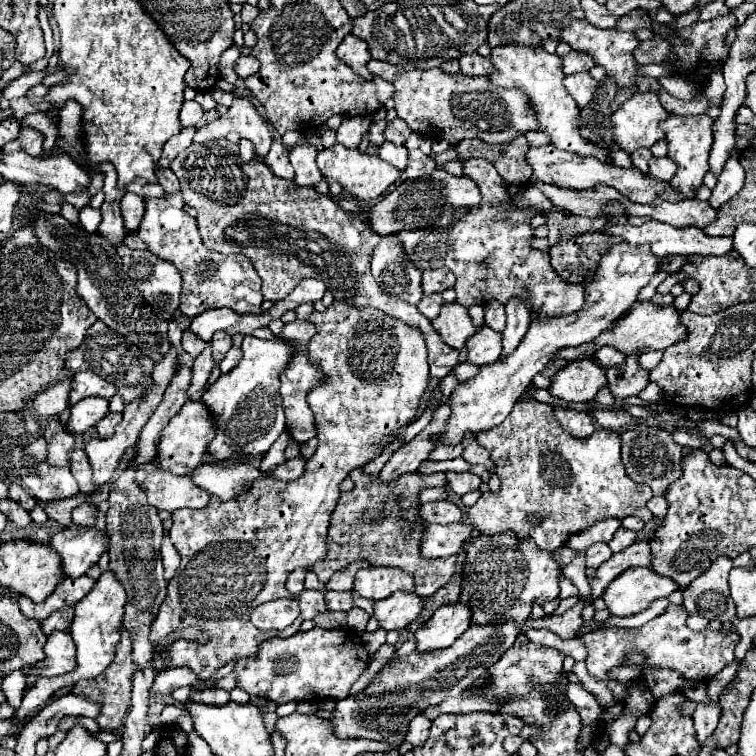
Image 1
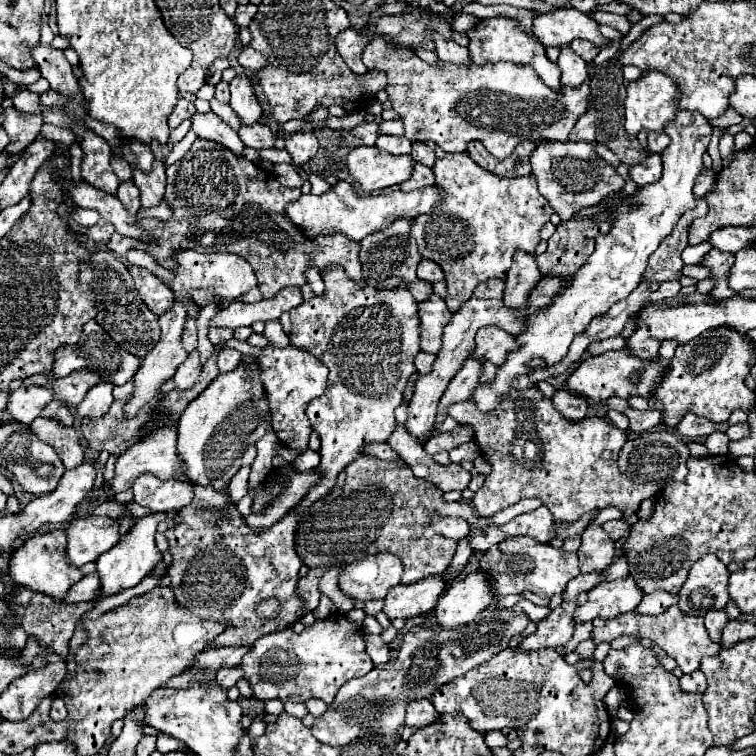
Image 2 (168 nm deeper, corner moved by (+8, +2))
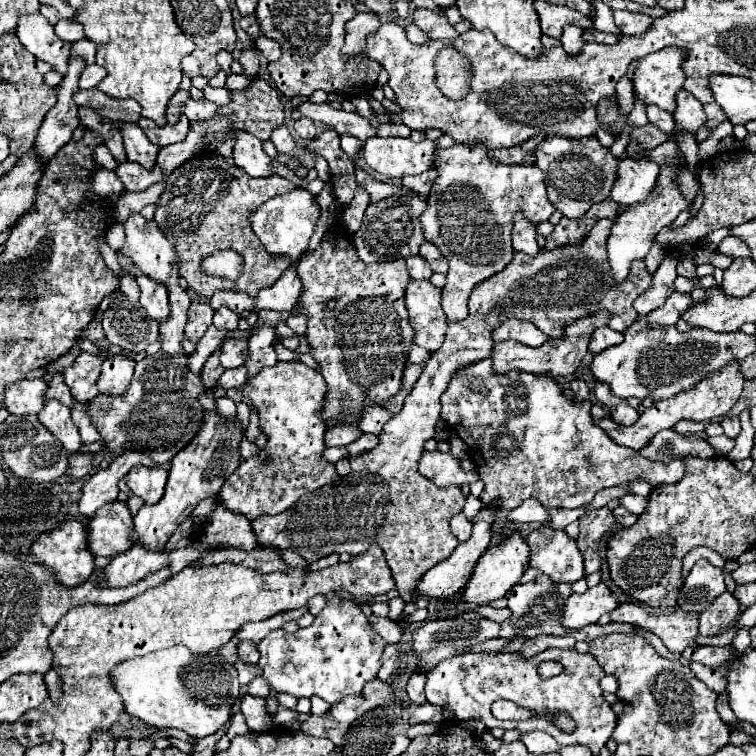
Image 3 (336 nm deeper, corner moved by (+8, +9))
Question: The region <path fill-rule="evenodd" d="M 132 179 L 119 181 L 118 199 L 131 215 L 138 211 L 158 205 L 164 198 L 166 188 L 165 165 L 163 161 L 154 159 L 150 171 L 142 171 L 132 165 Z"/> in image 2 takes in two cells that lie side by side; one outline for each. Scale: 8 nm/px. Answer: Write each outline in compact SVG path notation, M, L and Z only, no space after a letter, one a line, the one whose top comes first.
M154 159L150 171L142 171L132 165L132 179L141 192L141 208L147 209L158 205L164 198L166 188L165 165L163 161Z
M133 179L119 181L116 195L131 215L136 216L138 214L141 209L141 192L134 184Z

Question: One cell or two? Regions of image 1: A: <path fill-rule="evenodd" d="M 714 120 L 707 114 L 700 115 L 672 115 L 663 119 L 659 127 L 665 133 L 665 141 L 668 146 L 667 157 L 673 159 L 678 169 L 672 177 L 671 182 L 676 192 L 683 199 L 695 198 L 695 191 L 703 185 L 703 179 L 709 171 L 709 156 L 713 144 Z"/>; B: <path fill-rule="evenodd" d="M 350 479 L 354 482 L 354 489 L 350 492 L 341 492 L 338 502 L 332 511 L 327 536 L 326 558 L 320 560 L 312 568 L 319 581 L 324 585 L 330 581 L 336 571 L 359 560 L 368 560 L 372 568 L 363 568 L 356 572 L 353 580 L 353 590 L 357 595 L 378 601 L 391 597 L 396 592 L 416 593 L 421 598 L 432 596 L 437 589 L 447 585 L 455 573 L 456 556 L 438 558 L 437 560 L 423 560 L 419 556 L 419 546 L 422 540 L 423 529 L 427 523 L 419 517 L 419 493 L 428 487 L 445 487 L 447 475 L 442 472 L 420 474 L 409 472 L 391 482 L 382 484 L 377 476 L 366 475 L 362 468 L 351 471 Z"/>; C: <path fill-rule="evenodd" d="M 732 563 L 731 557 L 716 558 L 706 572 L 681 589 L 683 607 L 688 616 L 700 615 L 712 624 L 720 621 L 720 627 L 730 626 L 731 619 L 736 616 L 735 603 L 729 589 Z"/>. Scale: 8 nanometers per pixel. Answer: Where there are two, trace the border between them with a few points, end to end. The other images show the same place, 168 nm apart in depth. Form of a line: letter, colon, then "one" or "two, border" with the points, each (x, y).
A: one
B: two, border (372, 566), (395, 566), (405, 570), (413, 579), (414, 591)
C: one

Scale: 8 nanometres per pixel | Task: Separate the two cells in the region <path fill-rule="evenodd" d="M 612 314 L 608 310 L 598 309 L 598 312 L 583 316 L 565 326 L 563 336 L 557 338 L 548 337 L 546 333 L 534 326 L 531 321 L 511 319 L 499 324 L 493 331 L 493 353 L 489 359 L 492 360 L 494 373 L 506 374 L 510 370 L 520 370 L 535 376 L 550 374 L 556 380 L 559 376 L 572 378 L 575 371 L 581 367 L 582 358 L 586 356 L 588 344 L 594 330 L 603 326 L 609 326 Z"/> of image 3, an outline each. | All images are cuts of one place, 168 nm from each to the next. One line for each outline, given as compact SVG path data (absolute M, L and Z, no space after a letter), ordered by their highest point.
M598 309L598 312L578 318L578 320L574 320L571 324L565 326L563 336L557 338L549 337L545 344L537 347L526 346L526 344L521 344L515 340L496 342L494 343L493 353L489 356L489 359L492 360L492 369L497 374L506 374L510 370L523 370L523 372L528 372L535 376L550 374L556 380L560 380L559 376L568 376L567 379L570 379L575 371L581 367L582 358L589 351L588 344L594 330L609 326L611 316L610 311Z
M511 319L494 328L493 342L502 342L503 340L515 340L526 344L526 346L537 347L545 344L549 337L531 321Z

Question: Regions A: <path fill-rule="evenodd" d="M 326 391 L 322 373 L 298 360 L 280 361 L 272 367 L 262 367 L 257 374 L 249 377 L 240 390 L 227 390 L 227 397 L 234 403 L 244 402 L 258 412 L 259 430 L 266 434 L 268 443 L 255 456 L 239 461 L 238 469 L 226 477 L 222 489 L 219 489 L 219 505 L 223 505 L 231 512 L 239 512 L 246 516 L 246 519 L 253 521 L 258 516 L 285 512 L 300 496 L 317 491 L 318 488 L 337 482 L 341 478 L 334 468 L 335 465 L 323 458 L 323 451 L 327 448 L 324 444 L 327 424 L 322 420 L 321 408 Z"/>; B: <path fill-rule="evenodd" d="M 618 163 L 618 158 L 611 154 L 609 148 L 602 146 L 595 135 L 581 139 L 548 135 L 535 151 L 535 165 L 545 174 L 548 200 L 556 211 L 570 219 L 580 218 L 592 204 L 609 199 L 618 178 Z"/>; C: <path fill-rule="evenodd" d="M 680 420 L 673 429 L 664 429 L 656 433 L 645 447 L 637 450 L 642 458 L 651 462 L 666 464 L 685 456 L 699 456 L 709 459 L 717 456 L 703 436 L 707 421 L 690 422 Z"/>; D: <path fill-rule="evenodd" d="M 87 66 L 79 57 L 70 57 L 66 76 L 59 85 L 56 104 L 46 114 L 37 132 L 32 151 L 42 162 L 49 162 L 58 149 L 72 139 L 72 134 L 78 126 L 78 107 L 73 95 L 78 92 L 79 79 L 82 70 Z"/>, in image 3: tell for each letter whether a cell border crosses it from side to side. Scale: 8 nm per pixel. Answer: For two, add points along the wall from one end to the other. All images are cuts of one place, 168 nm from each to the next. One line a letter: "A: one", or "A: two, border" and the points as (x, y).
A: one
B: one
C: two, border (673, 430), (684, 435), (700, 434), (702, 436)
D: one

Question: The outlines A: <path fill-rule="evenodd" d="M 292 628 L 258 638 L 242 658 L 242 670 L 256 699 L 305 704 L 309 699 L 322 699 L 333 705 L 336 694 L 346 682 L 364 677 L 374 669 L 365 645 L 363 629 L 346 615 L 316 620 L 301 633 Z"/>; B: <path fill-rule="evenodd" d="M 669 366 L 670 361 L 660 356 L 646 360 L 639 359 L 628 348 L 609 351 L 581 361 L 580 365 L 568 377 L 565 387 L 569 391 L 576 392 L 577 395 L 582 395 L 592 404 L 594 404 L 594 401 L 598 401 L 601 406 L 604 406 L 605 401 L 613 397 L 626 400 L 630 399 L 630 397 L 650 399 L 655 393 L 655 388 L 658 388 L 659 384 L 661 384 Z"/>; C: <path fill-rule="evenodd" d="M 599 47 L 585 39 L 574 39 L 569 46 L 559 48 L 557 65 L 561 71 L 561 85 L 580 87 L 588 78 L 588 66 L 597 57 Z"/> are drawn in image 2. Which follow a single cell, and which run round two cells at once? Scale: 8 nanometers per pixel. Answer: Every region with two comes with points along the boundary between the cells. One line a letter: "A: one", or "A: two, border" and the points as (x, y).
A: one
B: one
C: two, border (569, 45), (578, 54), (587, 63)

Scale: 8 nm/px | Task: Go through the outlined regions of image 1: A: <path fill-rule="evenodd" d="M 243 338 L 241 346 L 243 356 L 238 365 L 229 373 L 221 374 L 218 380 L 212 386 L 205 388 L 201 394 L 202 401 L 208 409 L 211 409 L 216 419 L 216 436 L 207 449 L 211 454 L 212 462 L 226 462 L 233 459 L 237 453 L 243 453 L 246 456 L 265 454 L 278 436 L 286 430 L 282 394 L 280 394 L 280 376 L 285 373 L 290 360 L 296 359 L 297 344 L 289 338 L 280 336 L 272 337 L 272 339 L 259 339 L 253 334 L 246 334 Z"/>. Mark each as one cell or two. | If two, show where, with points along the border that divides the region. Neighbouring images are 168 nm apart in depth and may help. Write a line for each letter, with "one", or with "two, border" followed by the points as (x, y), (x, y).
A: one

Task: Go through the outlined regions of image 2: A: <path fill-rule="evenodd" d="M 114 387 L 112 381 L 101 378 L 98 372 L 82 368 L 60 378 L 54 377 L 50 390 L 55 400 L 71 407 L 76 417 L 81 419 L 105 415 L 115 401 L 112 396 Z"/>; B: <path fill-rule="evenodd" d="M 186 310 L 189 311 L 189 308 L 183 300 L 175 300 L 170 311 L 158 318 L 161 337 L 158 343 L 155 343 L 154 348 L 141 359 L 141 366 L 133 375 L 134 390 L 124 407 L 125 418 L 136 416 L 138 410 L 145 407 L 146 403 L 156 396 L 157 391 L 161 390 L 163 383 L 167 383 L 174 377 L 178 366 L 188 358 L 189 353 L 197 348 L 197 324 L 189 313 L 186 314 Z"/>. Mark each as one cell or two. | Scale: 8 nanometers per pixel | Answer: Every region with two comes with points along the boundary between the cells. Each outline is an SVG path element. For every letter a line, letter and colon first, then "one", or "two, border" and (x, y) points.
A: two, border (100, 377), (99, 381), (74, 410)
B: two, border (189, 316), (184, 323), (180, 340), (183, 349), (188, 354)

